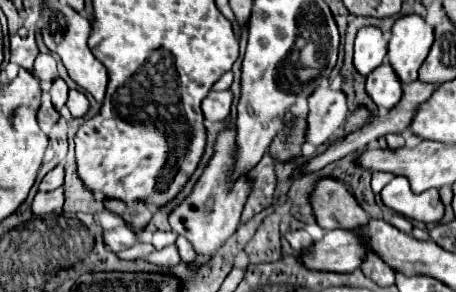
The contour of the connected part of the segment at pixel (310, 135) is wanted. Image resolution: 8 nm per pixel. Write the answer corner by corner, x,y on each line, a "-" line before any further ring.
328,87
316,89
316,93
308,97
308,107
308,125
304,137
312,145
322,145
336,135
348,115
344,93
332,91

